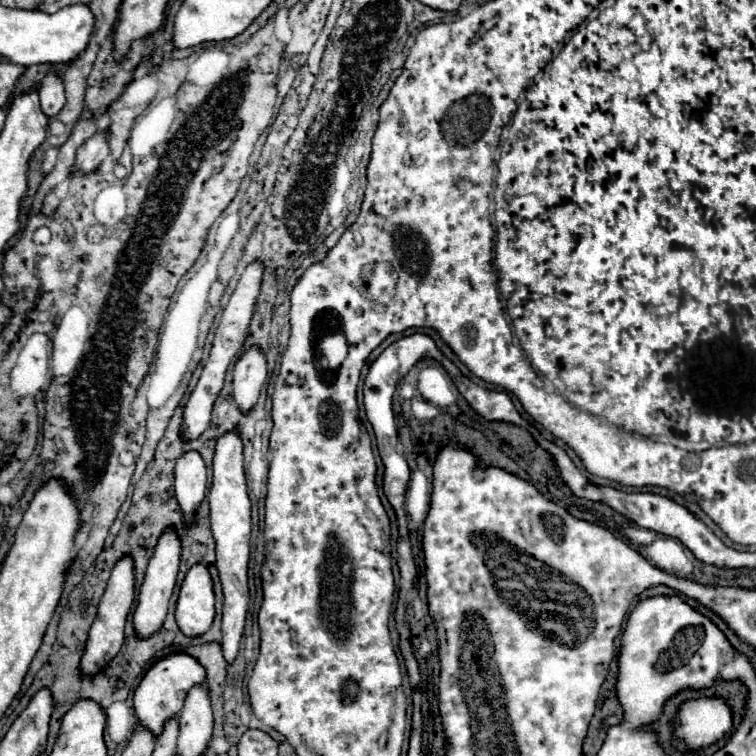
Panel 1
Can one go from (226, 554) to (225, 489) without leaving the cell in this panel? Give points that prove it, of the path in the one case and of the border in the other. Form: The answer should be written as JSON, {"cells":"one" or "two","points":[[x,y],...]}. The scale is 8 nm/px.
{"cells":"one","points":[[234,520]]}

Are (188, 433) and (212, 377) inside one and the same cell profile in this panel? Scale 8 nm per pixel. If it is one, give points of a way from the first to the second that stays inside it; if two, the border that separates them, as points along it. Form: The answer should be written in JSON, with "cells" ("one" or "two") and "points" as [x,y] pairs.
{"cells":"one","points":[[189,432],[199,389]]}

